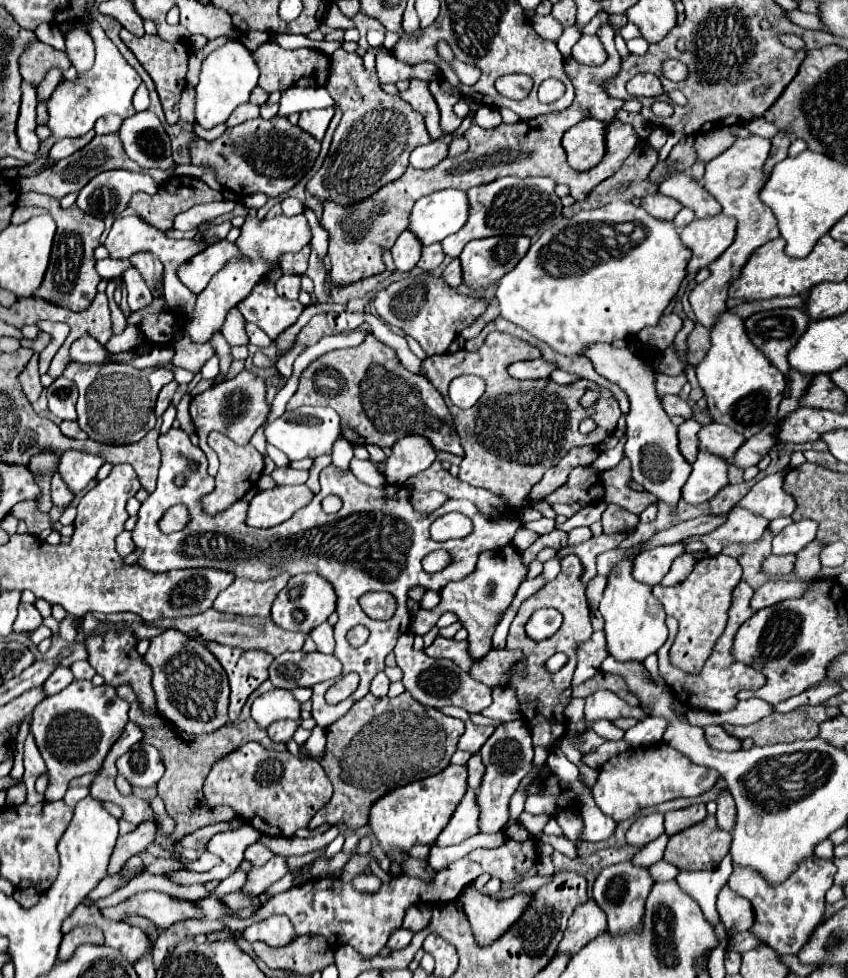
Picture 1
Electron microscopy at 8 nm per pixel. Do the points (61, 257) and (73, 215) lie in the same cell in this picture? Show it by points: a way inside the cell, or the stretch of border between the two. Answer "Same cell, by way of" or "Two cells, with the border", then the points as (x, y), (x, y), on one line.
Same cell, by way of (62, 250)

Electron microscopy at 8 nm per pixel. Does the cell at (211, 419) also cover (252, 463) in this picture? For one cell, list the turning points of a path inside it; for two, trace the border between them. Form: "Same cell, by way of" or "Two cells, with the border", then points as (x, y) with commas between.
Two cells, with the border (219, 468), (218, 456), (208, 445), (208, 435), (211, 432), (223, 433), (225, 436), (233, 439), (236, 445), (244, 446), (249, 444)

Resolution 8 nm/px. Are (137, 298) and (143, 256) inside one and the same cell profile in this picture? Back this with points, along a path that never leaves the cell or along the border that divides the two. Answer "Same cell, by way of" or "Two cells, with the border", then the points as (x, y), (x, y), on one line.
Two cells, with the border (133, 266), (138, 271), (140, 271), (142, 277), (144, 277), (146, 283), (149, 285), (149, 288), (153, 289)

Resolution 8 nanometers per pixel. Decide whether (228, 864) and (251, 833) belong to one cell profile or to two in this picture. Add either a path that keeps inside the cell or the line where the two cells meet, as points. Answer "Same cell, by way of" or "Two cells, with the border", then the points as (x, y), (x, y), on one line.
Same cell, by way of (238, 848)

